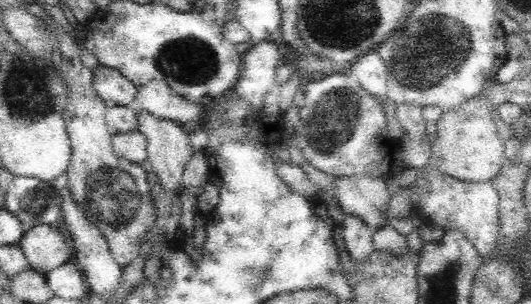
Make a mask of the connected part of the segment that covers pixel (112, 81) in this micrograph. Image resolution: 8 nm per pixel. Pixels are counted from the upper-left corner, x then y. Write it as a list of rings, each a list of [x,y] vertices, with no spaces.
[[[98,65],[92,71],[93,89],[104,102],[127,106],[136,99],[137,88],[116,69]]]

